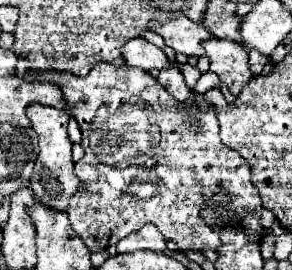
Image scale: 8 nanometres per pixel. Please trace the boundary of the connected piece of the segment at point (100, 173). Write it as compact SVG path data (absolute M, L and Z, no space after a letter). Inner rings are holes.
M110 63L94 65L92 73L86 77L50 69L34 73L26 71L24 79L60 87L64 103L74 109L72 117L80 125L84 147L84 157L74 163L74 173L80 179L82 189L70 197L66 213L70 217L72 229L86 243L90 253L108 249L108 245L116 245L122 237L138 231L146 223L154 223L164 239L176 241L182 251L202 251L204 247L216 249L220 245L218 233L204 225L200 217L200 205L206 203L206 197L220 193L222 189L230 191L232 195L230 211L234 211L234 227L250 233L254 241L262 241L268 235L268 231L264 231L260 225L262 203L250 181L250 167L236 151L228 149L220 141L216 113L212 113L212 107L206 105L202 95L198 95L200 107L196 97L192 97L186 105L178 105L178 101L174 101L174 97L170 97L166 89L162 89L162 85L158 85L158 81L146 71L126 65L116 67Z

